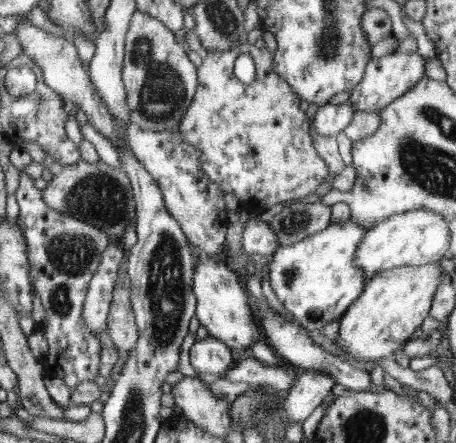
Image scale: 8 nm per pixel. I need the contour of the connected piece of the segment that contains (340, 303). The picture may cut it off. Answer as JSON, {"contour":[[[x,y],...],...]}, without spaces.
{"contour":[[[350,218],[342,224],[330,223],[325,230],[313,236],[292,245],[279,246],[275,250],[269,265],[270,285],[278,301],[284,306],[284,310],[294,317],[294,322],[304,328],[320,330],[332,322],[339,322],[347,309],[361,296],[365,288],[363,273],[353,264],[353,261],[358,244],[366,232],[366,229],[359,228],[358,224]]]}

